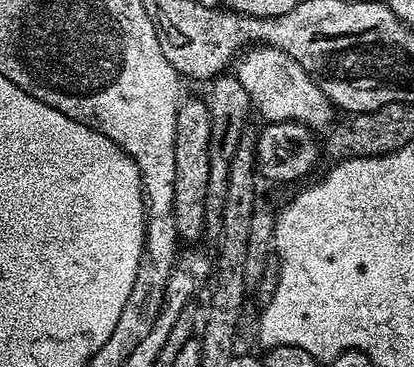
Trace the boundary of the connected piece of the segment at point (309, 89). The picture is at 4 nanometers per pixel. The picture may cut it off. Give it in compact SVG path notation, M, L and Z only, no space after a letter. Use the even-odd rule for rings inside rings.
M252 45L234 63L233 73L241 80L241 84L245 84L245 92L249 92L252 107L261 117L271 121L268 123L291 123L303 128L316 128L315 126L323 125L326 127L332 121L331 101L324 96L321 88L317 88L309 72L305 72L305 68L301 68L301 64L293 60L293 56L276 50L274 46Z

